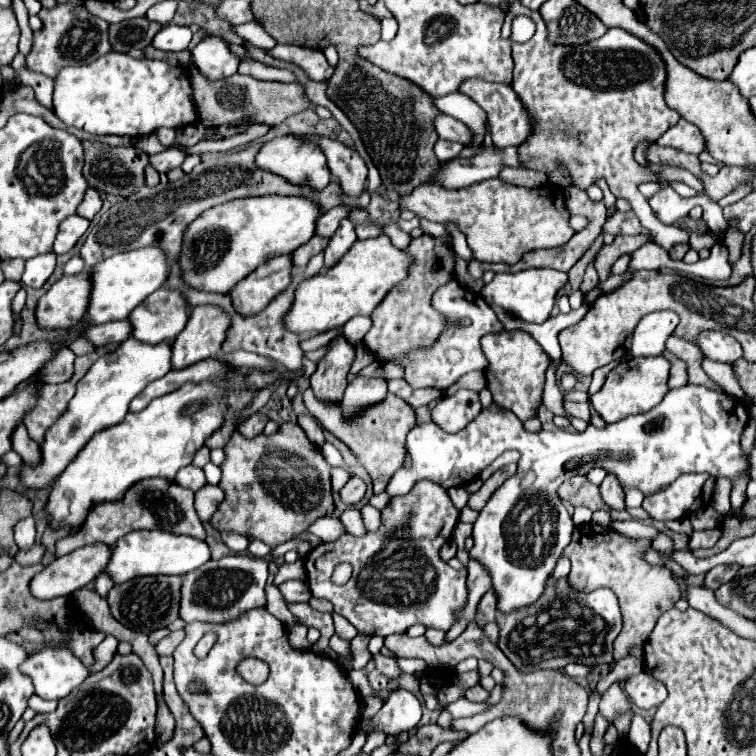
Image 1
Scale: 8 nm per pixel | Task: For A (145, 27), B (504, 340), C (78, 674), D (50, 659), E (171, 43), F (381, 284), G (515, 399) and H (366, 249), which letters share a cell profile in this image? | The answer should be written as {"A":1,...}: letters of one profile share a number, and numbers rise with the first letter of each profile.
{"A":1,"B":2,"C":3,"D":3,"E":4,"F":5,"G":2,"H":5}

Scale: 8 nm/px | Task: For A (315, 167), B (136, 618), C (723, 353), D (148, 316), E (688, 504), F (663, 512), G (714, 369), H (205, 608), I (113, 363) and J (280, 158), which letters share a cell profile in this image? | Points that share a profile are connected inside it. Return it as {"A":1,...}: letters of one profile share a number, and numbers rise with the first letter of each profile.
{"A":1,"B":2,"C":3,"D":4,"E":5,"F":5,"G":6,"H":7,"I":8,"J":1}

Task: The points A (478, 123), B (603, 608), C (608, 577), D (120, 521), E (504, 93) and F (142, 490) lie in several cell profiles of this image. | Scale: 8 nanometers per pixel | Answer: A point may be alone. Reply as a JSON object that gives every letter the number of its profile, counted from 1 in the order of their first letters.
{"A":1,"B":2,"C":3,"D":4,"E":5,"F":4}

